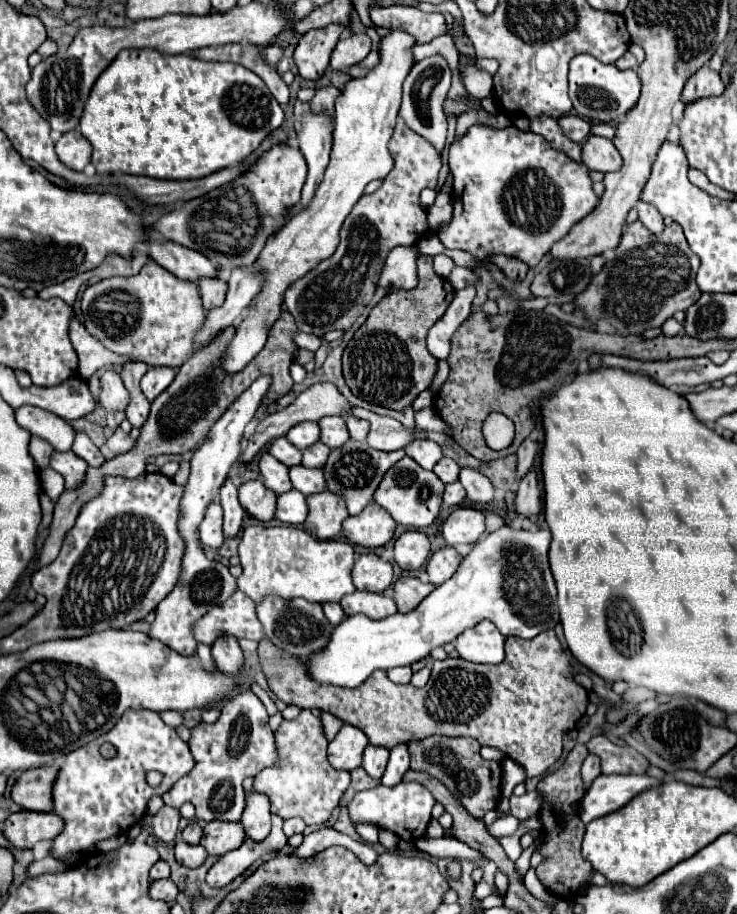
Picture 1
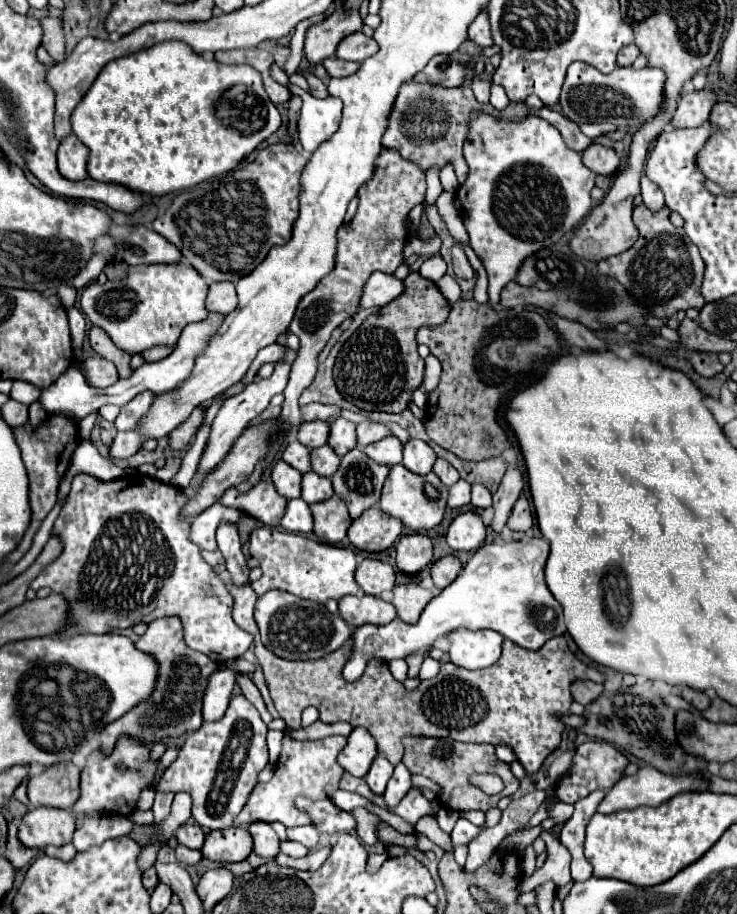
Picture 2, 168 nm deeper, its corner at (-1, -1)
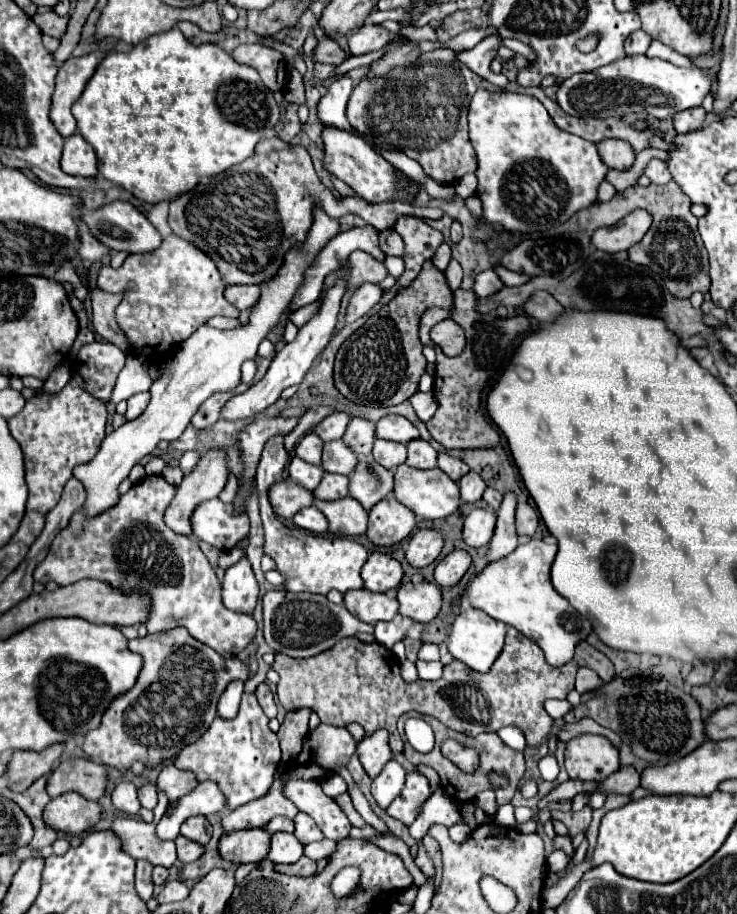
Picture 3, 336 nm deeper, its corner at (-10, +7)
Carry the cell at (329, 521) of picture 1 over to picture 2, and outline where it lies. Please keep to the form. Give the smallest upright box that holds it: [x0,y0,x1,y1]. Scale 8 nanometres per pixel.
[310,496,352,544]

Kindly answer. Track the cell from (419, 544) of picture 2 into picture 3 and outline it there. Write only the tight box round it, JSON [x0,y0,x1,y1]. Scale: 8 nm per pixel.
[405,530,443,568]

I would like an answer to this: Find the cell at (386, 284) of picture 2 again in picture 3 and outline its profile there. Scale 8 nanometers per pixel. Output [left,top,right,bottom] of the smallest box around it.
[345,284,383,324]

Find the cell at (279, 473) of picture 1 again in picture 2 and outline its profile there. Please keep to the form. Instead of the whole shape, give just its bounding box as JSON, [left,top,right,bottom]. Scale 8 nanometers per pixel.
[272,460,302,500]

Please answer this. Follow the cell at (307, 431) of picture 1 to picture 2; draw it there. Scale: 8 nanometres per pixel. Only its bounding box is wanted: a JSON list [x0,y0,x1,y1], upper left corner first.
[296,420,330,448]

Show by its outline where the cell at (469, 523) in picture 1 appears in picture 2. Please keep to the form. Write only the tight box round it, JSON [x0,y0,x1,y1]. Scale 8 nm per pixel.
[446,512,486,550]

